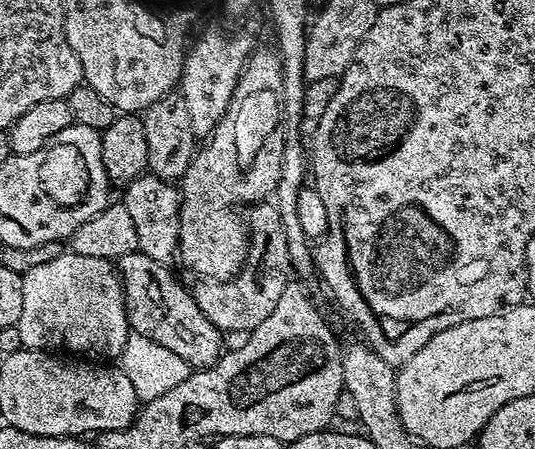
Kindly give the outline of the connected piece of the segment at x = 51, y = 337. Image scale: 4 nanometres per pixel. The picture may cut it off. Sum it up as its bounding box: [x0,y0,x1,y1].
[16,252,131,356]

